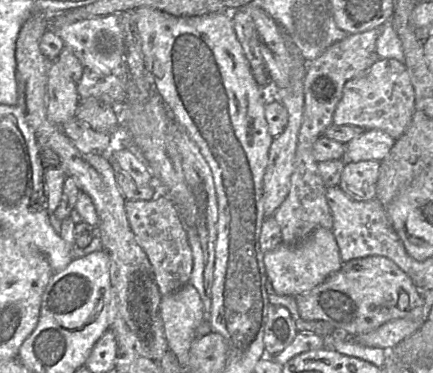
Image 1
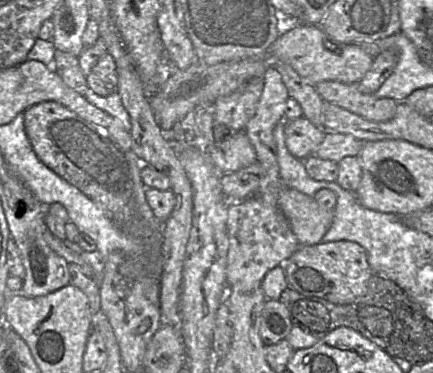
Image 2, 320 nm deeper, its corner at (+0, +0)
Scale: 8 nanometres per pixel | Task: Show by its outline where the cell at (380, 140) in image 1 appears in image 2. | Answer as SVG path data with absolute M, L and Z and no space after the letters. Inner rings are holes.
M326 132L324 139L313 155L334 162L340 162L348 156L358 156L364 142L351 134Z

